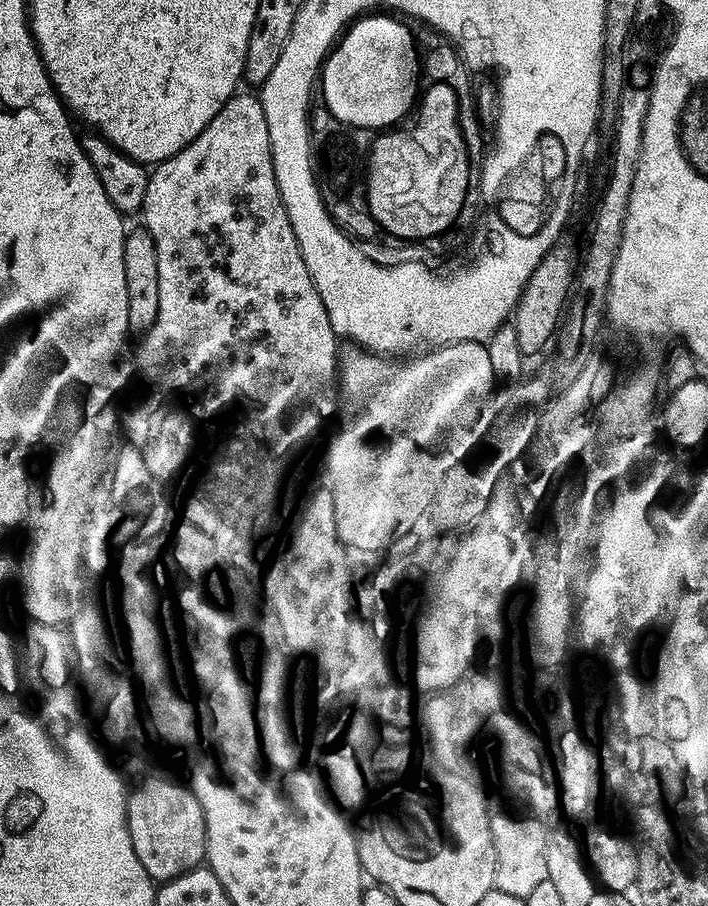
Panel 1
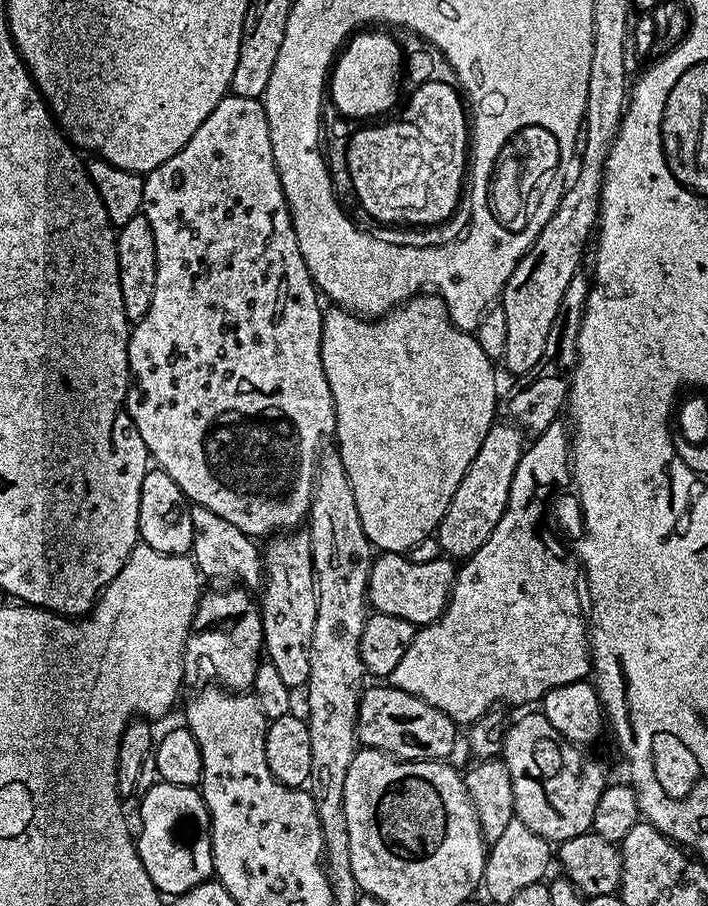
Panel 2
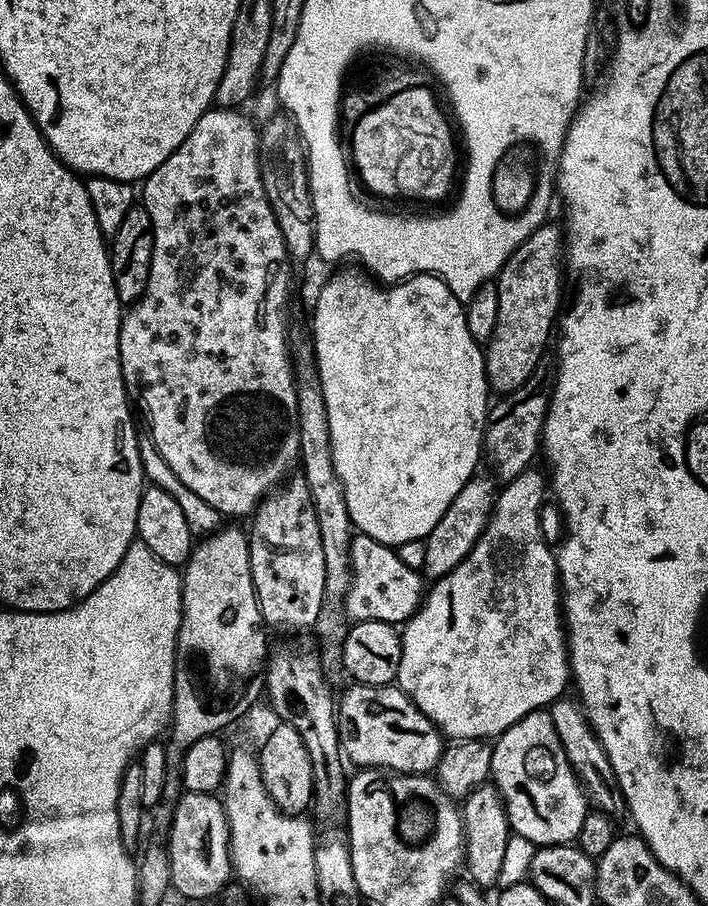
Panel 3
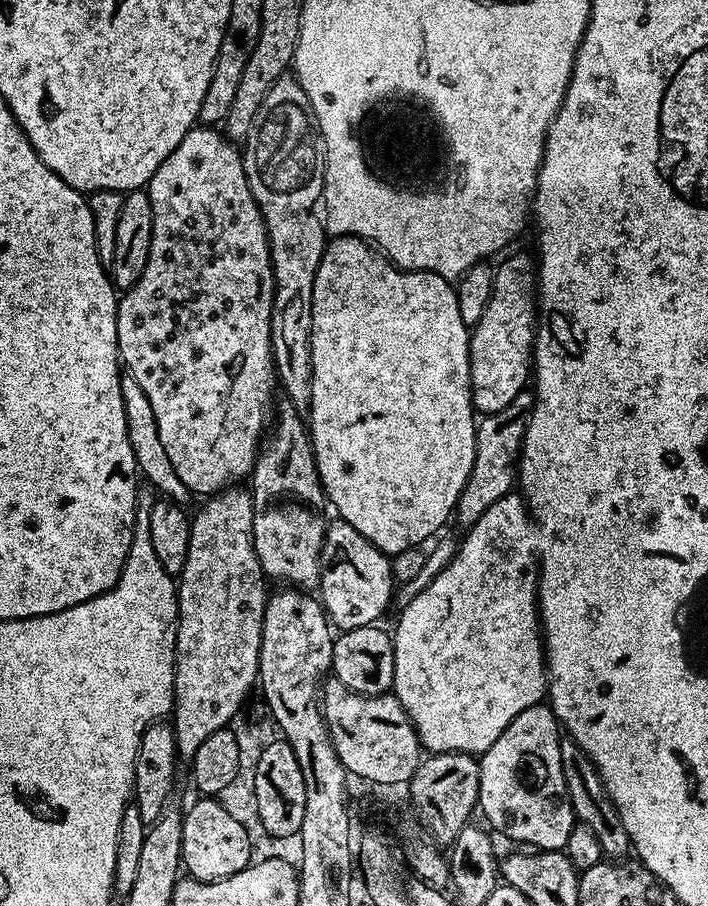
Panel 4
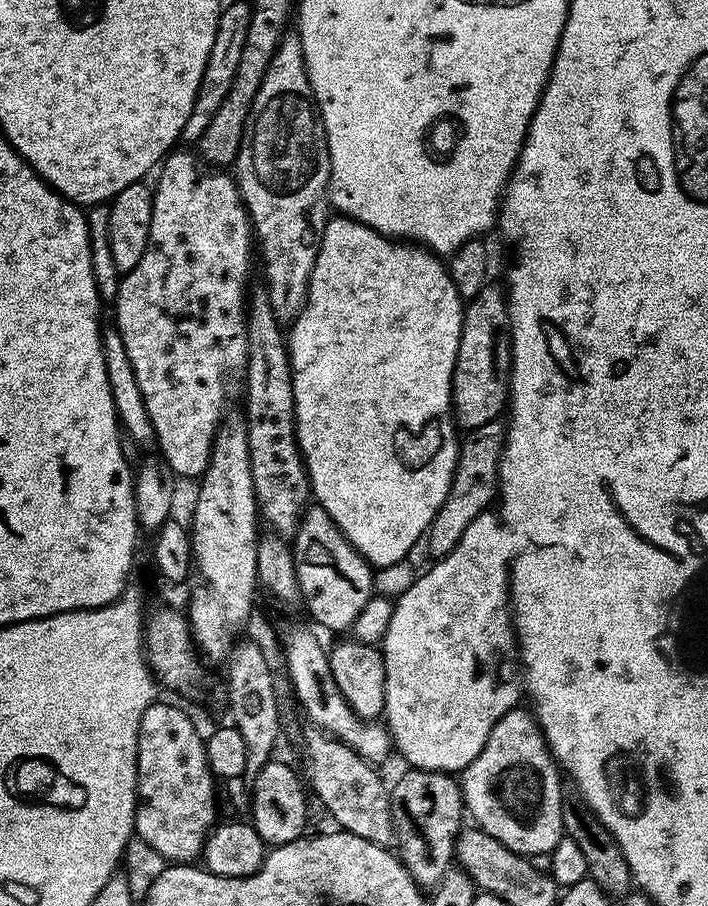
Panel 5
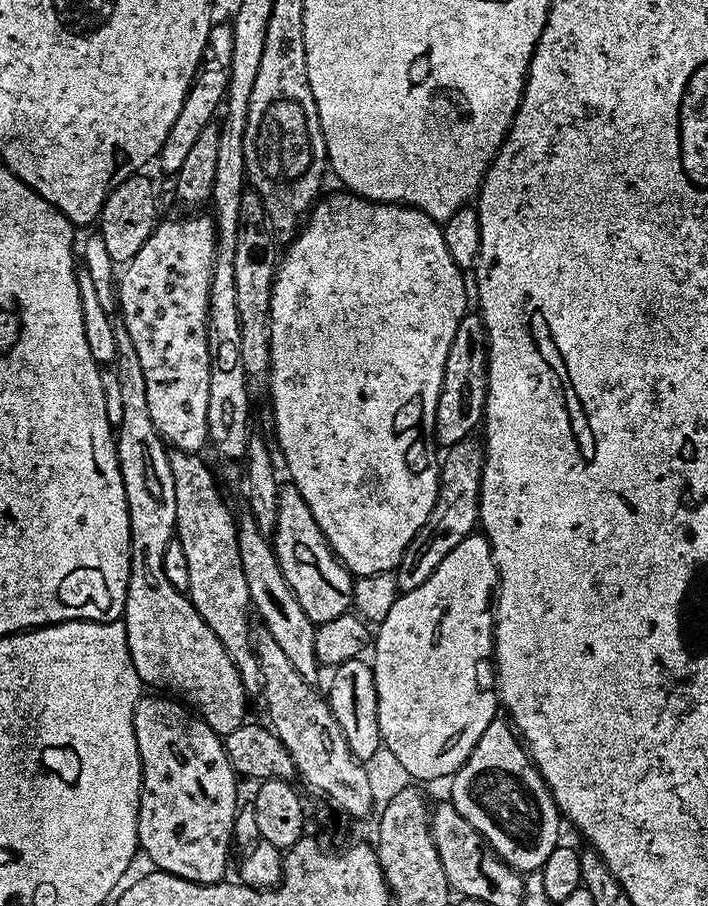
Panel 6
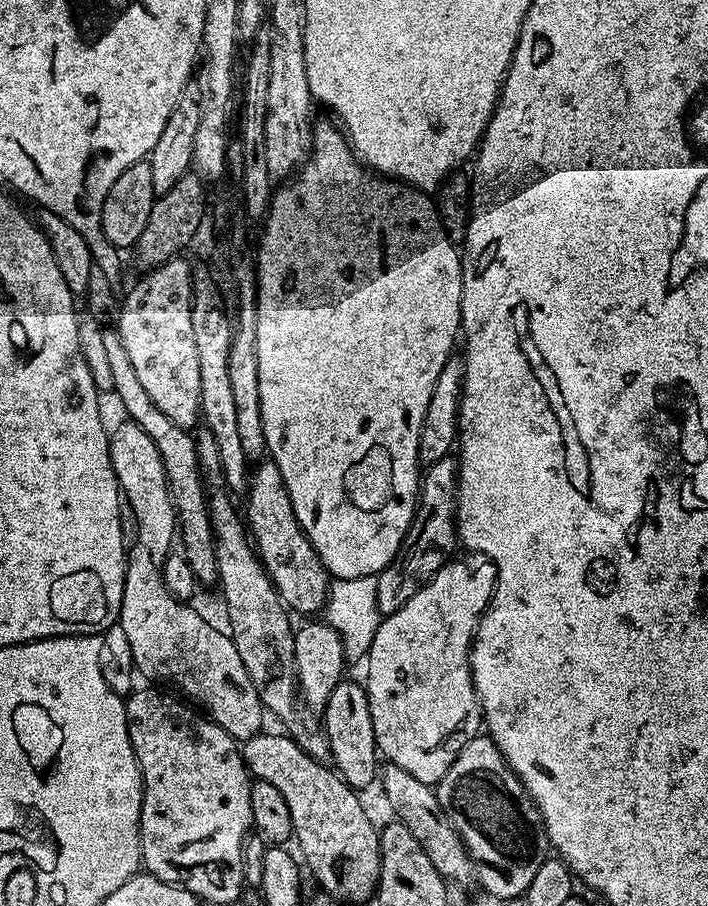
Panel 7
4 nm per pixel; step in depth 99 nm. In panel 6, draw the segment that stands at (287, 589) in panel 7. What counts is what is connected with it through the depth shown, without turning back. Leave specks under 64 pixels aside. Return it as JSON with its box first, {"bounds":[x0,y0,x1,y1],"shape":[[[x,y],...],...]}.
{"bounds":[270,482,354,625],"shape":[[[290,482],[285,483],[277,494],[277,526],[270,536],[273,548],[276,549],[278,566],[290,582],[290,590],[306,610],[306,618],[315,625],[331,622],[339,615],[347,613],[354,604],[354,577],[348,567],[334,554],[328,540],[322,534],[306,498]]]}

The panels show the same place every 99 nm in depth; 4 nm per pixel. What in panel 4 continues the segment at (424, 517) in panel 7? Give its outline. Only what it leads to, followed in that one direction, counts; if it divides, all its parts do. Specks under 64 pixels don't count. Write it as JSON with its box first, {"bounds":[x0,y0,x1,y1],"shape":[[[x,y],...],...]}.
{"bounds":[454,390,536,530],"shape":[[[521,390],[518,398],[506,406],[506,410],[487,413],[476,426],[476,453],[474,466],[470,470],[470,478],[466,478],[466,486],[456,503],[454,520],[467,530],[509,492],[513,491],[518,480],[520,454],[524,451],[524,435],[528,425],[528,416],[536,404],[536,397],[531,391]]]}

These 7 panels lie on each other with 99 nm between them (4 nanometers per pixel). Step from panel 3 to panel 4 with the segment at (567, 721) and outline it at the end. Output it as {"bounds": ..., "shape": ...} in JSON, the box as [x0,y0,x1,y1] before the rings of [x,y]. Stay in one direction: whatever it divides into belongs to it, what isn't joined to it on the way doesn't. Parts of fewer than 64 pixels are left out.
{"bounds":[560,738,632,861],"shape":[[[571,738],[561,739],[560,753],[562,754],[562,770],[566,778],[568,797],[572,803],[572,813],[579,823],[590,828],[594,838],[598,838],[598,846],[602,848],[609,861],[623,861],[627,857],[624,855],[629,855],[632,843],[626,834],[626,826],[622,826],[622,818],[618,814],[614,802],[608,797],[608,791],[604,789],[604,784],[600,781],[600,775],[594,762],[588,757],[586,750],[582,750],[582,746],[578,746]]]}

